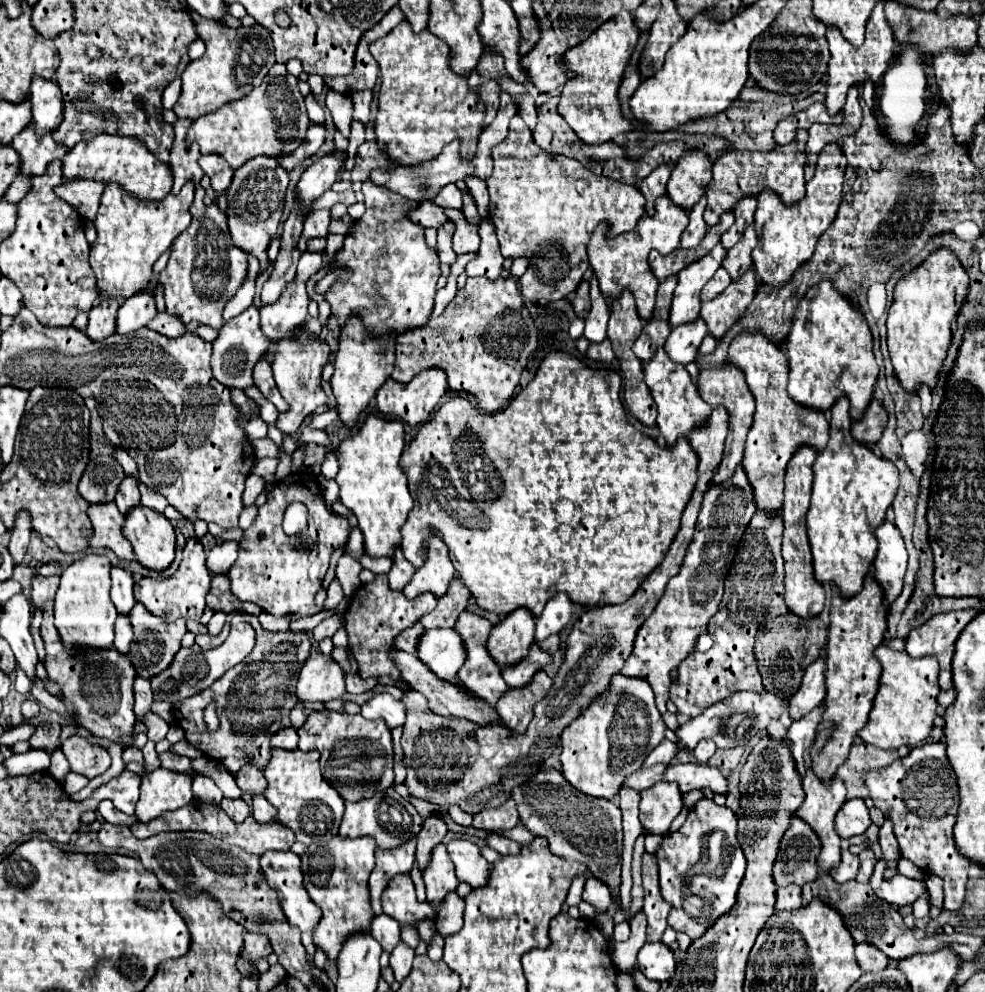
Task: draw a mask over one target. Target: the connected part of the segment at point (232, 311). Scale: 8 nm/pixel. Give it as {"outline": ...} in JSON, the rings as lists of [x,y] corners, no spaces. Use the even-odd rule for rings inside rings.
{"outline":[[[254,255],[248,257],[250,265],[248,265],[248,277],[242,283],[240,291],[226,303],[224,307],[224,321],[230,321],[234,317],[238,317],[244,309],[248,309],[252,305],[254,299],[254,281],[256,281],[256,271],[258,271],[258,259]]]}

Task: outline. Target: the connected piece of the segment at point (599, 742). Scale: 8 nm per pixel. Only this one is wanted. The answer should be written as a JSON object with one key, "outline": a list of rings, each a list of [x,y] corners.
{"outline":[[[618,675],[618,691],[600,695],[570,727],[562,733],[562,775],[578,791],[612,799],[626,777],[638,771],[646,755],[664,739],[666,725],[654,705],[654,693],[642,679]]]}

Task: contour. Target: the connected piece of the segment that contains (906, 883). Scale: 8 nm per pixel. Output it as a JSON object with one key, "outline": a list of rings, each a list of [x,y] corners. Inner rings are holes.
{"outline":[[[894,875],[882,881],[876,895],[890,905],[902,907],[902,905],[912,905],[924,891],[926,891],[924,881],[916,881],[904,875]]]}

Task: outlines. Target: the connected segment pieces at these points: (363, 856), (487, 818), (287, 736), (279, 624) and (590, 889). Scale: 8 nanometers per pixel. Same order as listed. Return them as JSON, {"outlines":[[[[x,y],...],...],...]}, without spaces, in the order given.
{"outlines":[[[[336,835],[326,845],[326,855],[332,861],[318,861],[318,853],[302,855],[304,887],[310,899],[322,909],[322,919],[314,931],[314,941],[334,965],[344,941],[352,933],[356,931],[370,933],[374,911],[370,909],[368,877],[374,869],[374,851],[376,851],[374,837],[342,839],[340,835]]],[[[508,799],[502,807],[498,809],[486,809],[480,811],[472,817],[472,827],[476,829],[486,829],[486,831],[494,831],[494,829],[512,829],[520,817],[516,811],[516,805],[512,799]]],[[[294,727],[282,729],[274,733],[274,737],[270,739],[270,745],[274,749],[298,749],[298,733],[294,731]]],[[[264,611],[258,615],[258,621],[266,631],[288,631],[288,625],[290,625],[288,617],[274,617]]],[[[588,877],[586,879],[582,899],[596,909],[596,915],[604,915],[614,905],[612,895],[610,895],[610,889],[602,881],[598,881],[594,877]]]]}

